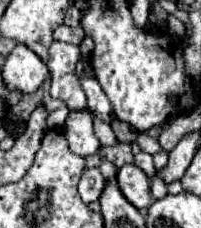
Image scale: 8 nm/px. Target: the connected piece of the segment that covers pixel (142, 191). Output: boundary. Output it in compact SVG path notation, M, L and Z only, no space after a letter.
M124 165L122 169L118 169L118 187L122 195L138 209L144 209L152 203L148 177L136 165Z

